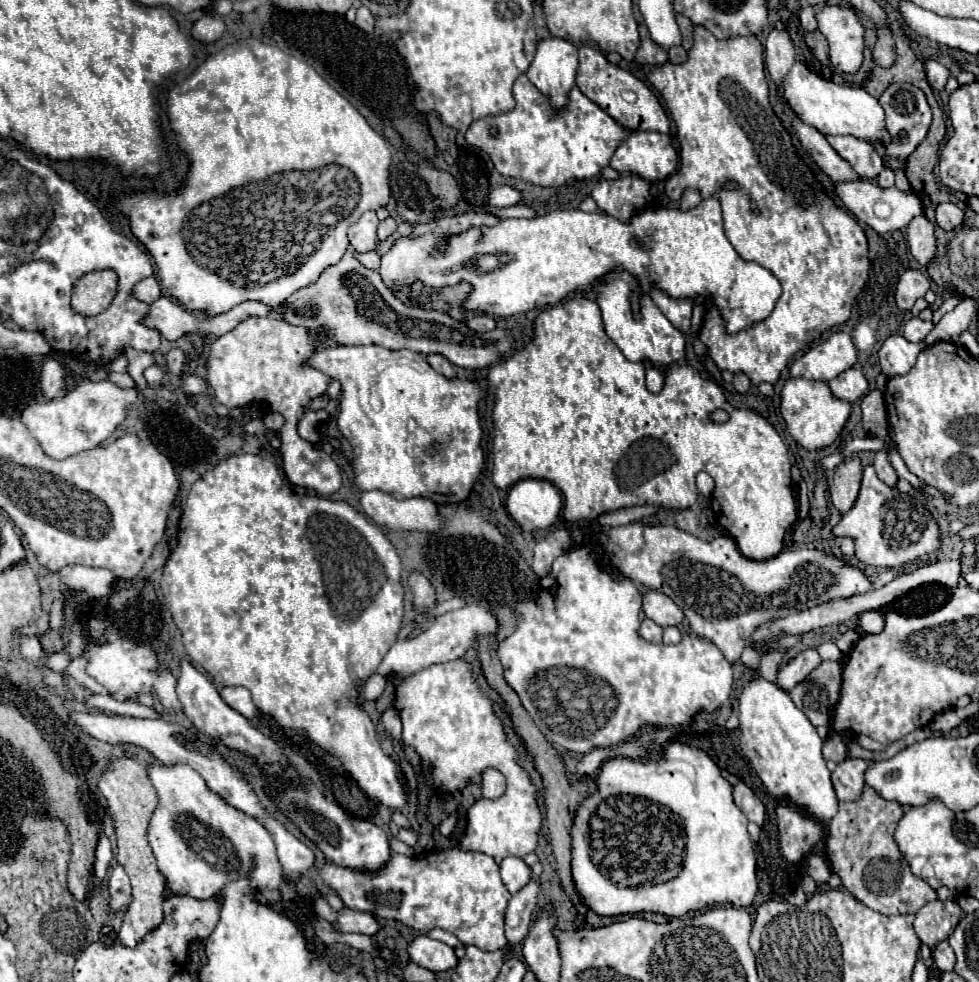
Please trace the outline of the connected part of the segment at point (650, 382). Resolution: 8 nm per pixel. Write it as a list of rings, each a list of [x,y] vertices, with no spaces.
[[[652,366],[646,374],[646,386],[650,392],[660,392],[662,390],[662,384],[664,384],[664,372],[656,366]]]

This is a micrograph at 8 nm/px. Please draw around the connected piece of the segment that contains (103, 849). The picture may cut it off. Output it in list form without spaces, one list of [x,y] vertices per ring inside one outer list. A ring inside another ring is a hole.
[[[100,834],[100,838],[98,838],[98,844],[96,844],[96,860],[94,860],[94,876],[96,876],[96,888],[100,890],[102,888],[102,880],[104,880],[104,876],[106,876],[106,872],[108,872],[108,866],[110,866],[110,860],[112,860],[112,856],[110,856],[110,840],[106,838],[106,834]]]

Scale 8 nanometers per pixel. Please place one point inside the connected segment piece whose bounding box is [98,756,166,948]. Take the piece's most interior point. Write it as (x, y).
(131, 799)

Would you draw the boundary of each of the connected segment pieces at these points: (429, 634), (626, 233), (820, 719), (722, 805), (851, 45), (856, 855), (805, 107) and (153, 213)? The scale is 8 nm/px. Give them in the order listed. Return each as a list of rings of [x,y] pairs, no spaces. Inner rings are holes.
[[[466,604],[464,608],[446,612],[442,616],[438,616],[426,630],[422,630],[418,636],[410,636],[410,638],[402,638],[398,640],[388,654],[384,656],[384,660],[378,666],[378,674],[382,676],[390,676],[390,674],[400,674],[400,676],[412,676],[420,670],[426,670],[432,664],[442,664],[442,662],[450,662],[450,660],[458,660],[468,648],[474,648],[474,636],[476,634],[490,634],[496,632],[496,618],[484,610],[482,606],[474,606],[474,604]]]
[[[716,198],[702,200],[696,208],[688,212],[682,212],[676,208],[658,208],[658,206],[648,208],[636,214],[630,224],[622,224],[612,216],[600,216],[600,214],[590,214],[582,210],[558,210],[558,212],[550,212],[546,216],[538,216],[532,220],[508,218],[508,220],[500,220],[496,226],[470,228],[470,230],[464,230],[452,236],[444,236],[438,232],[430,232],[418,238],[404,236],[404,238],[398,238],[392,244],[392,248],[382,256],[380,276],[390,290],[402,288],[406,294],[410,286],[418,280],[422,282],[424,288],[432,292],[440,292],[442,288],[456,286],[460,282],[468,282],[472,290],[462,300],[462,308],[466,312],[482,312],[488,316],[512,316],[512,314],[522,314],[534,308],[558,304],[570,292],[594,288],[596,280],[614,268],[624,268],[632,272],[638,278],[640,288],[644,292],[648,292],[652,284],[658,284],[672,298],[694,298],[696,294],[704,298],[710,296],[710,300],[718,306],[718,310],[726,318],[730,334],[736,334],[752,326],[754,322],[768,318],[782,292],[780,282],[772,276],[772,272],[768,272],[756,262],[742,260],[738,252],[732,248],[722,228],[720,202]],[[442,242],[444,242],[444,250],[434,252],[434,246]],[[480,254],[492,254],[498,258],[500,264],[490,272],[476,270],[476,266],[468,268],[466,264]]]
[[[822,662],[804,682],[800,682],[790,698],[800,708],[806,718],[818,728],[828,726],[834,706],[840,698],[842,686],[842,666],[840,662]]]
[[[674,742],[666,748],[666,754],[662,760],[632,760],[624,756],[610,758],[602,762],[600,772],[596,776],[596,792],[586,796],[580,806],[576,808],[574,824],[572,824],[572,878],[576,884],[576,890],[580,892],[584,904],[596,912],[598,916],[618,916],[618,914],[640,914],[640,912],[658,912],[664,916],[684,916],[688,912],[702,910],[712,904],[730,904],[736,908],[746,908],[754,902],[758,894],[758,880],[756,880],[756,854],[754,844],[750,840],[750,834],[746,830],[748,818],[742,814],[742,810],[734,804],[732,796],[732,784],[722,778],[718,766],[710,760],[710,756],[702,750],[690,748],[686,744]]]
[[[822,6],[816,14],[818,30],[830,44],[830,60],[840,72],[856,72],[862,64],[864,26],[852,8]]]
[[[864,786],[864,792],[862,792],[860,800],[840,802],[840,810],[834,816],[834,820],[830,822],[828,836],[826,836],[826,842],[824,842],[824,852],[828,856],[828,866],[840,876],[842,886],[846,890],[850,890],[854,894],[854,898],[858,898],[868,908],[872,908],[880,914],[914,914],[926,902],[936,900],[934,888],[910,872],[908,862],[904,860],[904,856],[896,848],[894,828],[896,828],[898,820],[902,818],[902,814],[904,814],[904,810],[902,810],[900,804],[880,798],[870,786]]]
[[[794,62],[788,76],[780,82],[780,94],[790,104],[804,124],[816,128],[822,134],[852,134],[868,142],[888,142],[890,136],[884,130],[884,110],[878,100],[862,88],[838,86],[810,72],[802,62]]]
[[[246,38],[210,56],[206,62],[200,64],[200,68],[188,80],[184,80],[182,84],[170,90],[168,116],[172,118],[172,130],[176,132],[176,140],[180,148],[186,150],[192,160],[192,168],[184,182],[184,188],[174,196],[156,196],[156,194],[144,192],[144,194],[118,196],[116,202],[118,202],[118,208],[130,216],[132,234],[152,254],[158,268],[160,284],[166,288],[170,296],[174,296],[188,310],[206,310],[210,316],[218,316],[246,300],[256,300],[266,306],[282,304],[296,290],[316,282],[324,268],[336,264],[344,256],[348,248],[346,230],[350,224],[354,224],[366,210],[370,208],[378,210],[386,206],[390,200],[388,176],[390,176],[392,154],[388,150],[384,136],[374,132],[364,120],[364,116],[346,98],[342,98],[310,64],[282,52],[276,45]]]

